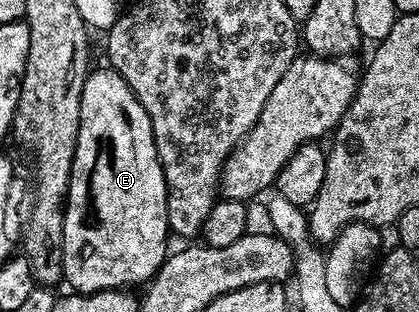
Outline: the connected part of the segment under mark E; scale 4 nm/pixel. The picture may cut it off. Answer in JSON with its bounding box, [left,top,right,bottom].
[63,67,169,293]

